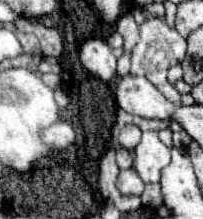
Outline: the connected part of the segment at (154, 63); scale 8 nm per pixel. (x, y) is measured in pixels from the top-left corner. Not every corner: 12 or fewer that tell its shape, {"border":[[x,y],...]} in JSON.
{"border":[[163,18],[139,26],[131,74],[147,76],[181,106],[167,70],[185,58],[185,38]]}

